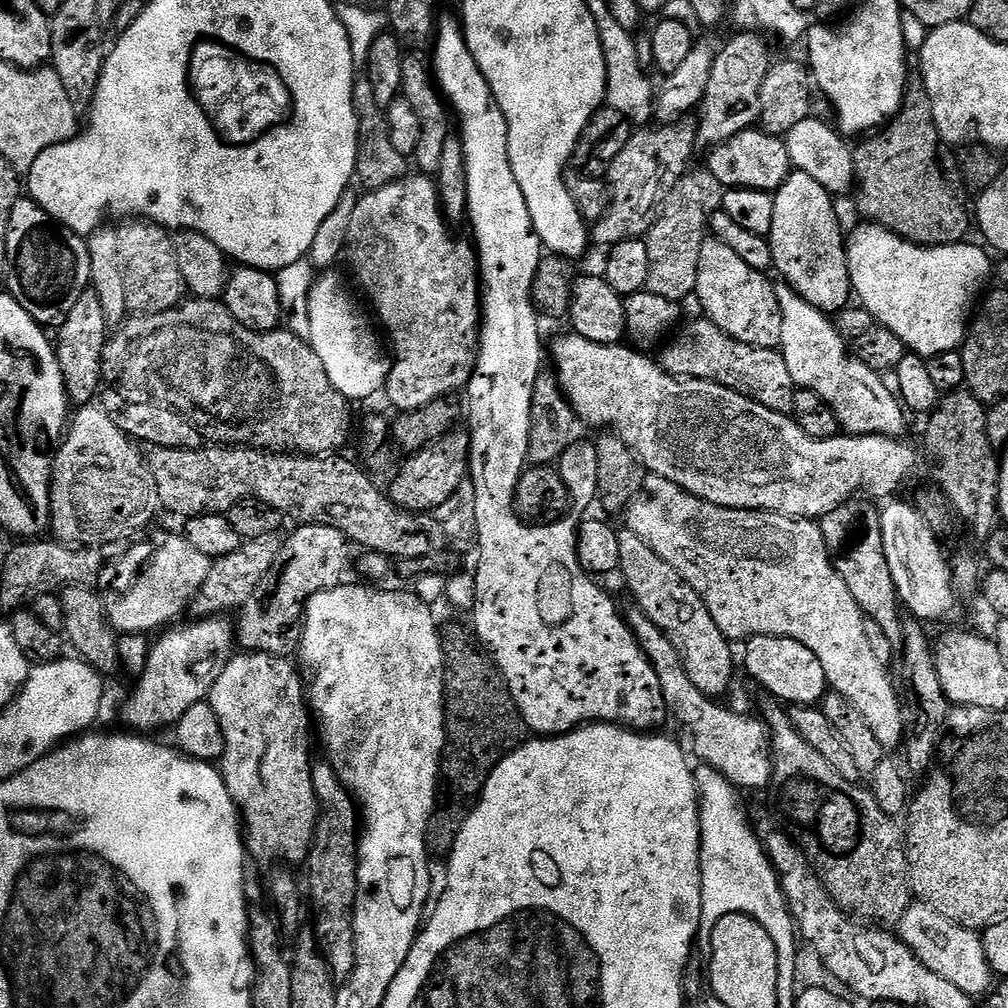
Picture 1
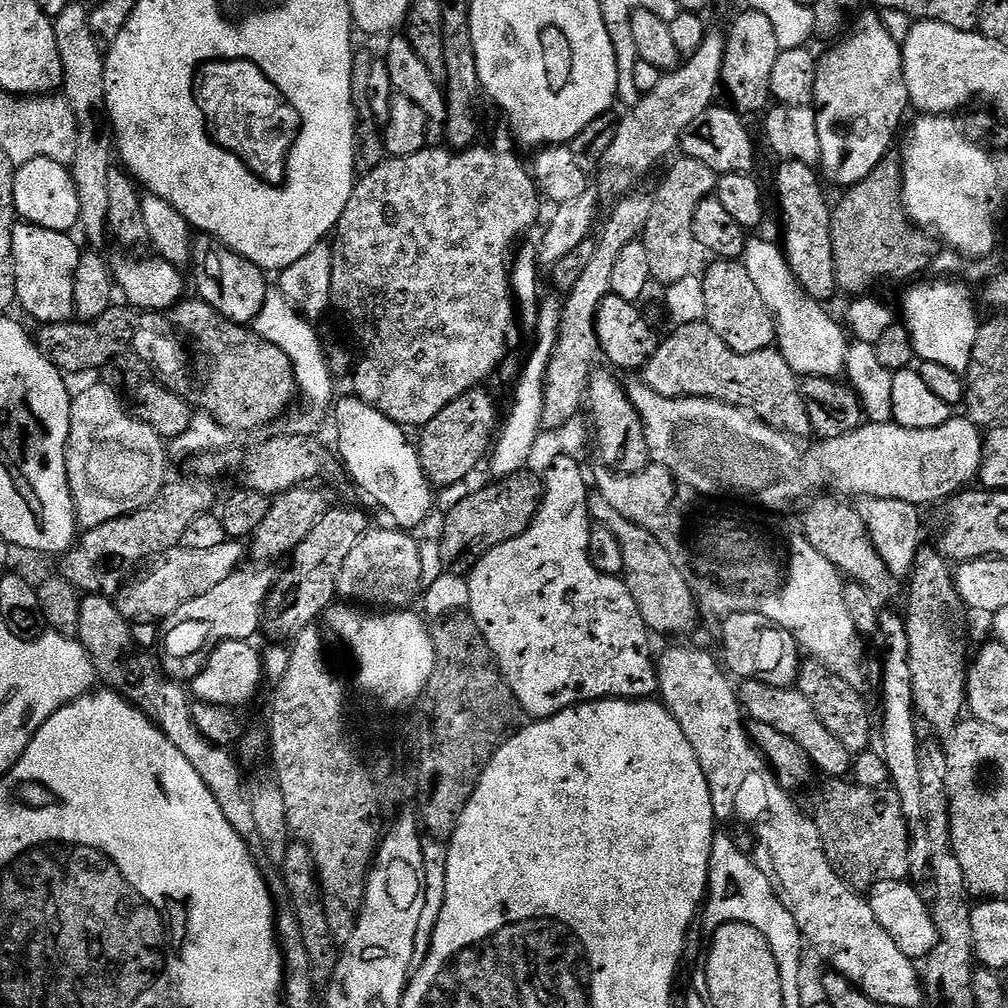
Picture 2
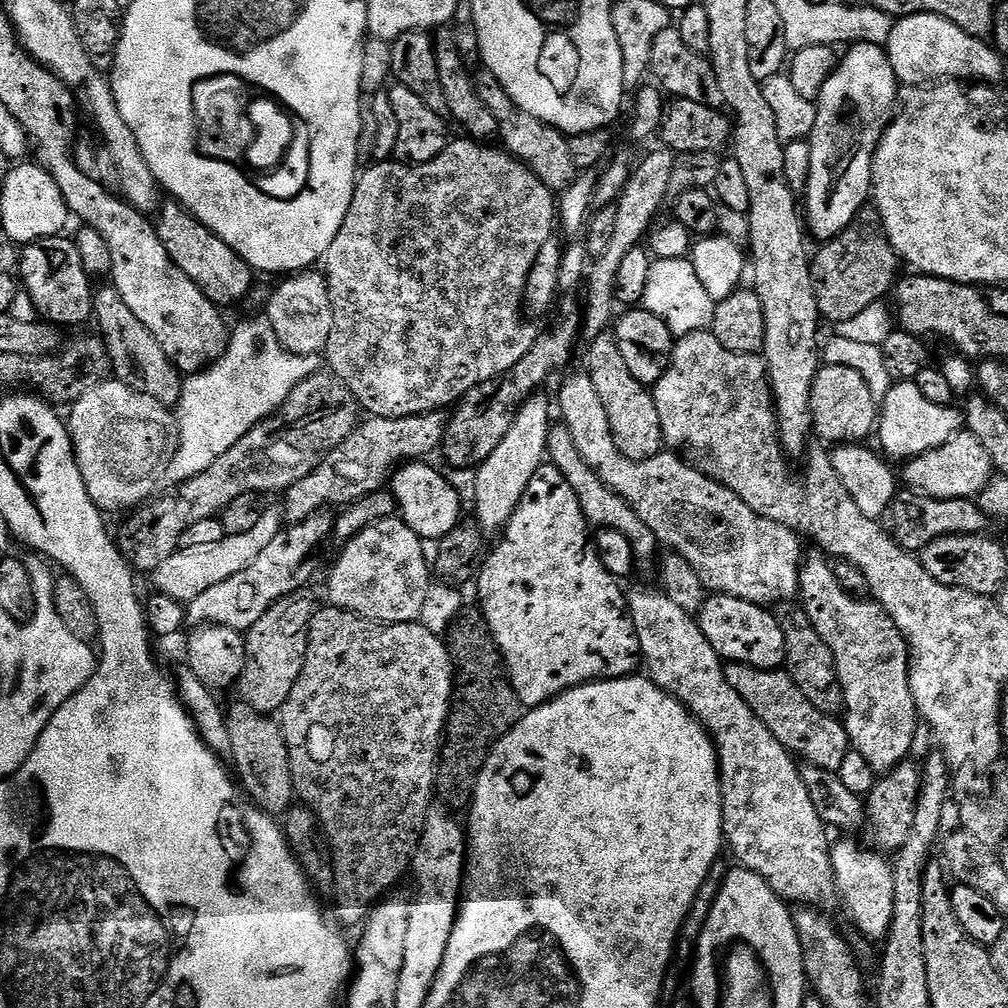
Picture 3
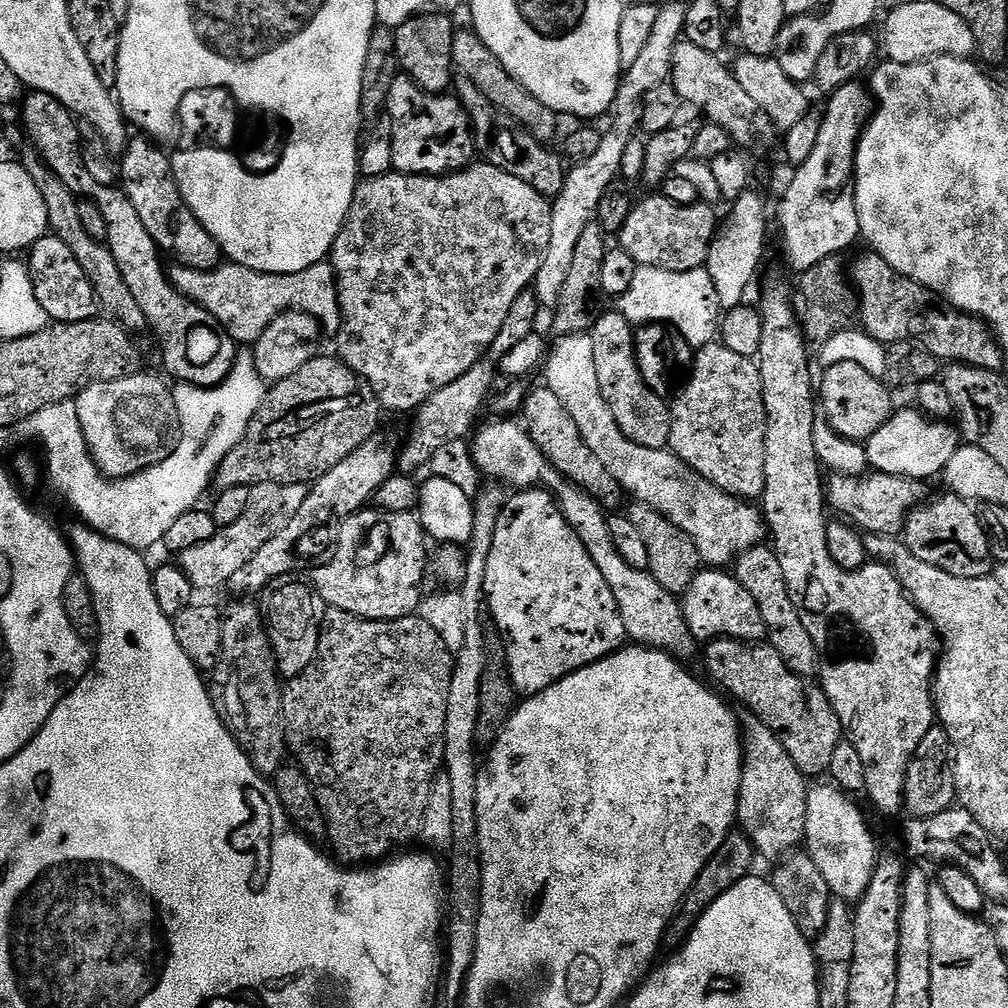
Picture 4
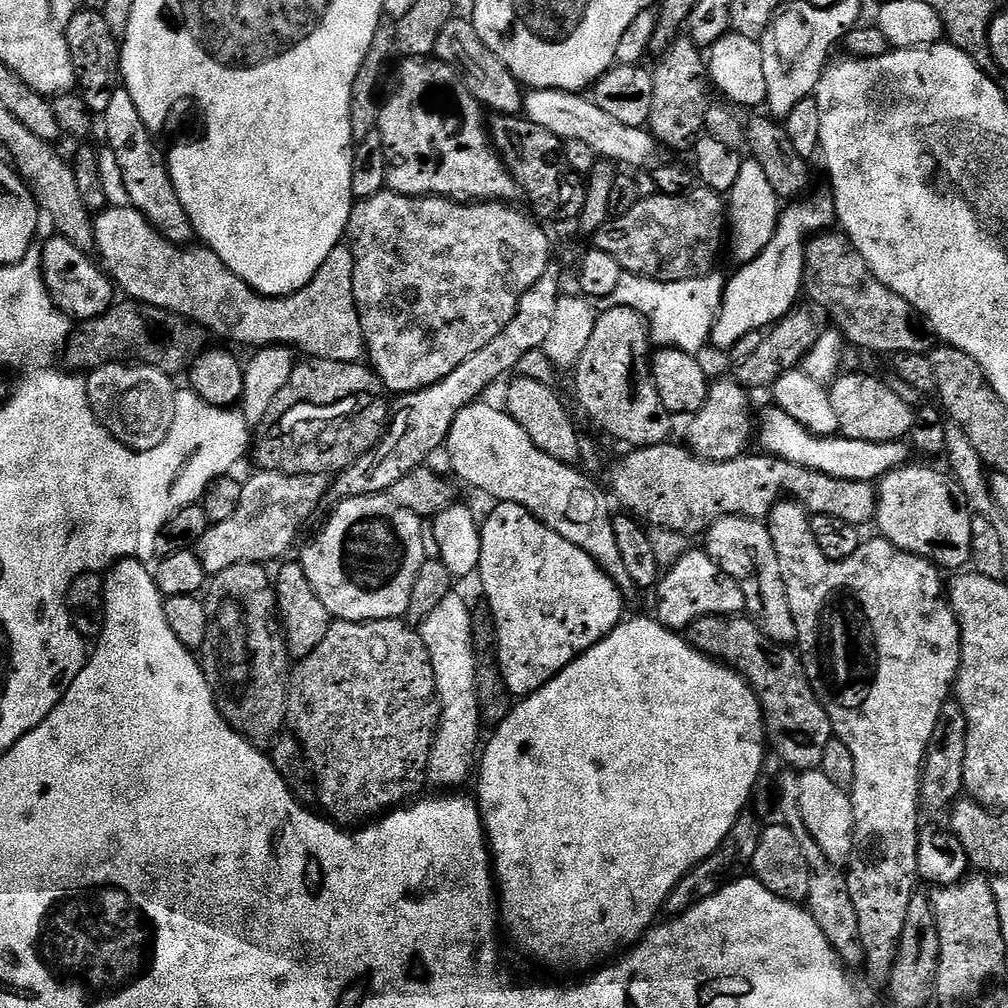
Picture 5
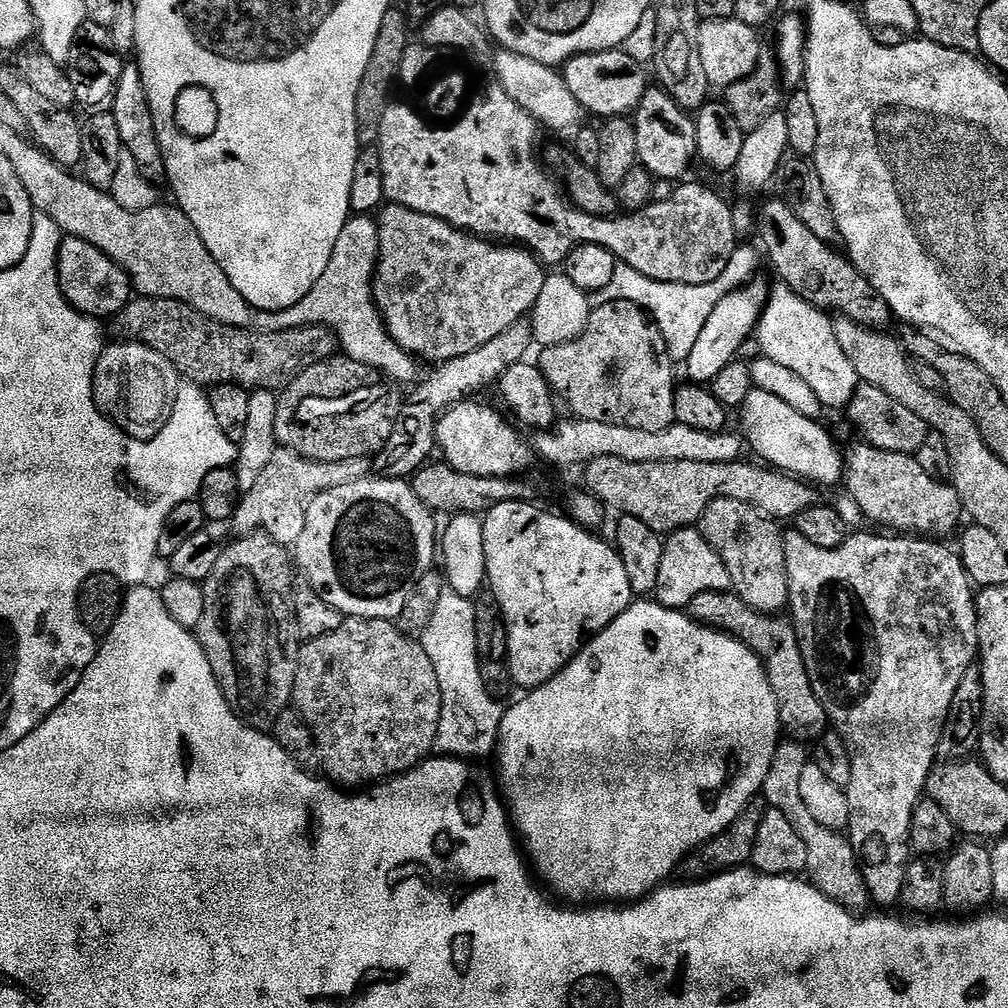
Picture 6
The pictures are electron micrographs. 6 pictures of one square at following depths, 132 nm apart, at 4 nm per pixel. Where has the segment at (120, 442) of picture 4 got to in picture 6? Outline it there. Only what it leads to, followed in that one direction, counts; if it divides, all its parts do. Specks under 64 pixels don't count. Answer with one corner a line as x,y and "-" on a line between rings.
131,342
109,343
94,370
94,398
100,413
113,420
135,440
153,440
174,414
174,402
182,383
180,372
158,350

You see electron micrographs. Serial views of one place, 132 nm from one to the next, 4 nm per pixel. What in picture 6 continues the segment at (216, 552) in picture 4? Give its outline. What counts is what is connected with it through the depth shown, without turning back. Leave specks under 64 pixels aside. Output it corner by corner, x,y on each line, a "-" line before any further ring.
283,446
277,447
274,458
270,458
266,470
262,470
262,478
258,478
254,490
243,493
230,527
236,531
237,537
266,532
279,544
295,546
298,538
302,538
302,526
306,526
306,510
310,501
334,486
346,486
349,482
369,479
373,468
373,461
369,458
346,458
346,462
318,462
307,460

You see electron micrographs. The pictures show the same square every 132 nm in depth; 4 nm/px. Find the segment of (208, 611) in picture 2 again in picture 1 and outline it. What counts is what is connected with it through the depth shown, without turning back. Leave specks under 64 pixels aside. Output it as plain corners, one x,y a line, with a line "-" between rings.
196,618
191,622
169,627
163,633
165,636
149,647
146,670
135,681
136,689
129,694
120,712
125,729
136,734
156,734
152,732
167,724
176,725
190,706
207,701
213,673
233,655
234,624
228,618

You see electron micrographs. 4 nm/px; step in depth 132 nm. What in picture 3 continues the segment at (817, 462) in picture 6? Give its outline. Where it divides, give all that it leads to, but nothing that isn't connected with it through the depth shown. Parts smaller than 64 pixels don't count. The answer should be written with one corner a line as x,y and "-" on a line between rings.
911,380
893,383
878,412
879,447
888,458
911,458
921,452
929,452
930,449
942,446
950,438
954,438
959,432
965,431
965,428
964,413
959,407
930,402
930,398
926,398

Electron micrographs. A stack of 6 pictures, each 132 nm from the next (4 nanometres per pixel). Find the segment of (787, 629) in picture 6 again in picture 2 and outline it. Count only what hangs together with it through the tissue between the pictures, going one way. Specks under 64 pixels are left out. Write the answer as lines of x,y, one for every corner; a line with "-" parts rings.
745,680
739,685
740,703
747,715
762,726
774,726
774,730
786,734
786,738
794,738
802,750
812,759
813,765
825,772
828,778
844,778
852,771
854,756
848,752
843,742
832,733
822,719
818,718
810,698
806,698
795,687
779,688
766,682

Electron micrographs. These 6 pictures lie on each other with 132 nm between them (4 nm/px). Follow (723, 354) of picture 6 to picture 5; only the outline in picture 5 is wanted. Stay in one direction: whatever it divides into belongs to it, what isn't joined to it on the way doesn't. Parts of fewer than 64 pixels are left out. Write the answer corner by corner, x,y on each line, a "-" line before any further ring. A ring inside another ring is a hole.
831,191
797,199
779,213
779,220
769,245
753,261
741,264
724,285
724,297
712,327
711,347
730,350
746,334
768,330
780,323
797,307
796,299
804,287
804,250
815,235
837,223
836,203
-
809,199
809,200
808,200
-
788,208
788,209
786,209

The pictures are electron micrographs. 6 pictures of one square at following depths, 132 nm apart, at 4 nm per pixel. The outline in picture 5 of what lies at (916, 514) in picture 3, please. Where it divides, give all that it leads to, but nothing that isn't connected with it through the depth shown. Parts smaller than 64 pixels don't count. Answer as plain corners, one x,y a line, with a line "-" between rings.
672,443
636,448
629,451
632,453
622,457
612,468
610,492
615,503
620,503
625,513
639,518
653,529
669,528
695,538
699,532
700,535
707,533
710,525
723,516
745,516
751,520
763,521
771,514
772,507
785,497
803,504
809,513
818,516
842,518
842,522
857,526
871,525
875,521
878,492
867,480
843,480
837,476
828,476
825,472
810,470
806,466
798,466
794,462
779,460
777,456
769,454
745,454
733,460
704,460
687,447
679,448

